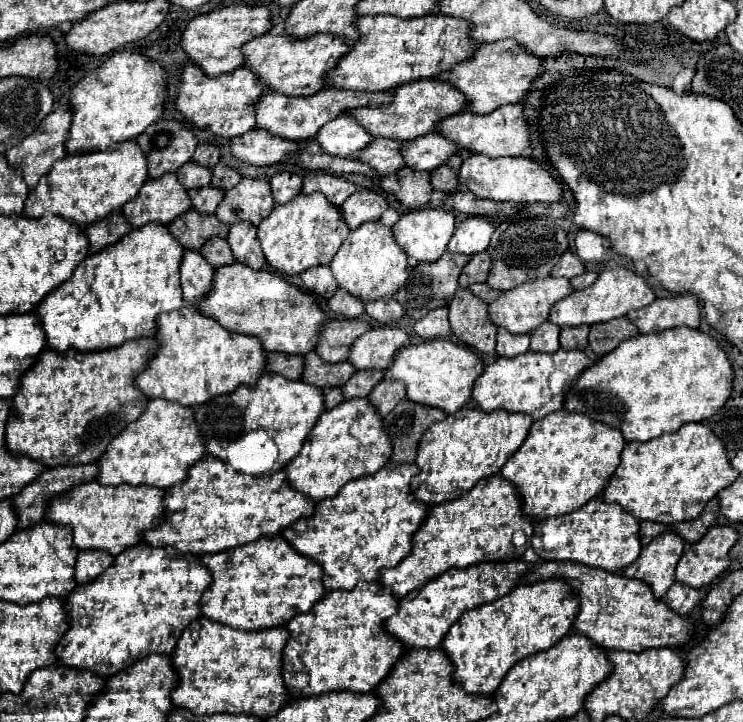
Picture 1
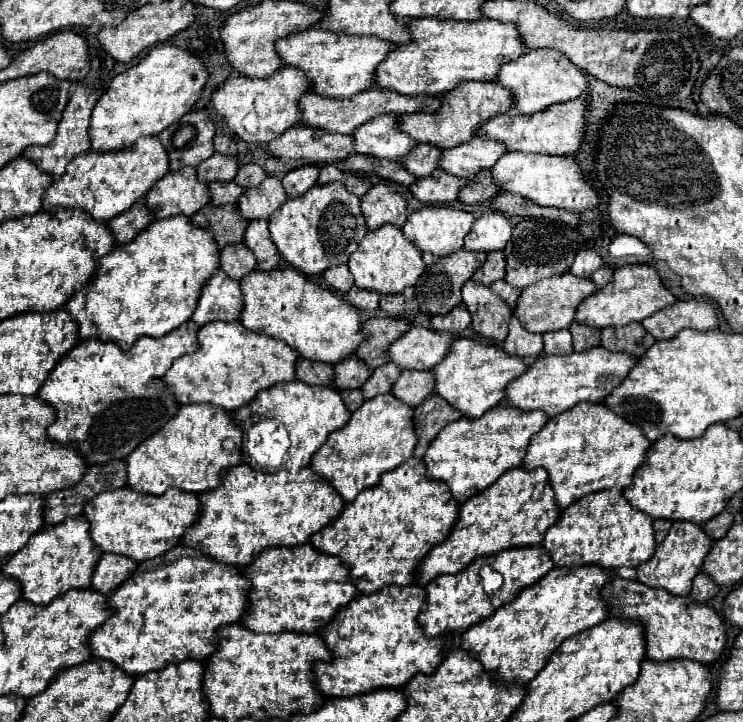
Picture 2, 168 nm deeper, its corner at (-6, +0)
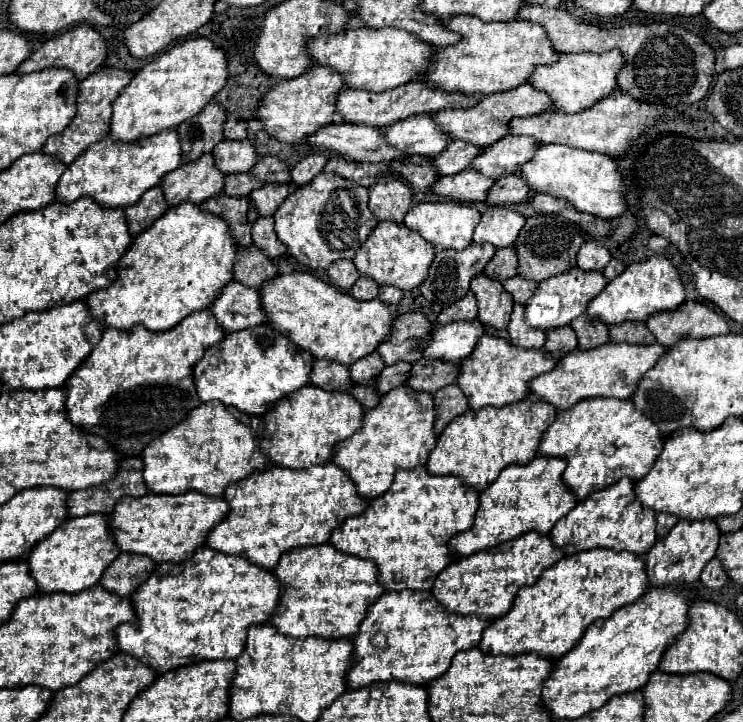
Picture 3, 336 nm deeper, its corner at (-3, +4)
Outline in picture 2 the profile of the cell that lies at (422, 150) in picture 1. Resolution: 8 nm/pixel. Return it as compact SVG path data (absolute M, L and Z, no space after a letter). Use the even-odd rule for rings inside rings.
M475 136L469 142L445 148L439 158L439 168L457 178L473 178L481 168L491 168L505 152L501 142Z

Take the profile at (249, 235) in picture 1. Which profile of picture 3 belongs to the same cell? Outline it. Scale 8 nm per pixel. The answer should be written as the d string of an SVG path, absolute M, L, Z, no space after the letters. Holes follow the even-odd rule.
M272 216L256 220L256 226L252 228L252 240L254 240L254 246L264 250L264 254L268 254L270 258L278 258L278 256L286 254L286 250L288 250L278 240L278 236L274 232L274 218Z

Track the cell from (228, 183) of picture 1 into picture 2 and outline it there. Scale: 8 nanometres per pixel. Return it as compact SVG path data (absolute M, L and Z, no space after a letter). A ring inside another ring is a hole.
M249 164L249 166L239 168L239 172L237 172L237 176L233 178L233 182L235 182L237 186L251 188L251 186L257 186L259 182L263 182L265 176L267 176L267 172L265 172L261 166L257 166L257 164Z

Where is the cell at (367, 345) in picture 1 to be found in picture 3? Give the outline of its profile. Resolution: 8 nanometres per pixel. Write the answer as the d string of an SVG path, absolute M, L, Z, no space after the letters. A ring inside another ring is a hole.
M478 318L436 326L436 330L426 342L424 356L444 358L448 362L462 362L474 352L482 336L484 336L484 324Z

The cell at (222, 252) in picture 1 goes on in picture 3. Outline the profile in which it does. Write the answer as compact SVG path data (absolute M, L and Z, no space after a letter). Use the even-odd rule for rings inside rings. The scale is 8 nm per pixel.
M248 246L238 252L238 260L234 266L234 280L238 280L240 284L260 290L264 282L272 280L276 274L278 268L274 266L272 258L262 254L256 246Z

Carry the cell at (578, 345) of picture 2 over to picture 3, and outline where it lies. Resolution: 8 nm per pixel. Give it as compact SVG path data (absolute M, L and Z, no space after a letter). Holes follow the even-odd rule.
M580 316L576 320L572 320L570 324L578 336L578 348L580 350L590 350L590 348L596 348L596 346L602 346L602 344L608 344L610 342L610 336L608 336L608 326L594 318L594 316Z

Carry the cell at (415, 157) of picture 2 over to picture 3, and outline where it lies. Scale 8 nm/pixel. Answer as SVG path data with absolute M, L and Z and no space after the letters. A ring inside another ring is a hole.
M454 140L452 146L448 146L448 150L444 150L444 154L440 154L440 158L434 158L436 166L440 166L440 174L458 174L466 168L470 168L472 160L476 156L482 154L482 148L462 142L462 140Z

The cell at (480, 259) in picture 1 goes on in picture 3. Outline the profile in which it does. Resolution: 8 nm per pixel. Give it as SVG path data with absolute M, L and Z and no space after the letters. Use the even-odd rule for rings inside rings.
M500 248L496 252L496 258L488 262L484 268L484 274L488 274L492 280L504 282L508 278L514 278L518 274L518 256L514 248Z

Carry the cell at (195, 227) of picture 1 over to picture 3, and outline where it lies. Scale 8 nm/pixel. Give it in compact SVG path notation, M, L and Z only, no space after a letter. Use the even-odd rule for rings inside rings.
M224 192L208 198L202 204L202 210L220 216L228 222L232 236L240 246L252 244L252 226L258 220L258 212L250 198L232 198Z

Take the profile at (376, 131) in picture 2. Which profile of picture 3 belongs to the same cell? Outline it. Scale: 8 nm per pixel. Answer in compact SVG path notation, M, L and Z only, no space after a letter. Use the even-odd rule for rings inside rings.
M420 114L420 118L408 118L408 122L396 122L382 128L388 142L408 154L420 154L434 158L446 150L452 138L434 122L432 114Z

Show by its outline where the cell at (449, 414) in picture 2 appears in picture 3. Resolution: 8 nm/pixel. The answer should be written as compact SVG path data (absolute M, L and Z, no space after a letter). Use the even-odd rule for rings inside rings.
M450 384L438 390L434 394L434 400L436 400L436 414L438 414L438 420L434 426L436 434L442 434L442 430L448 426L452 418L464 414L470 408L468 398L464 398L464 392L460 390L458 384Z

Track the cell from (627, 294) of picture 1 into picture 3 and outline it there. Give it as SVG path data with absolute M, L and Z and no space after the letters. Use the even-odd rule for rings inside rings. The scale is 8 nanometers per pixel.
M650 256L630 264L624 274L608 282L608 286L590 302L588 314L600 318L604 324L622 324L628 320L646 322L656 312L676 310L684 302L684 284L678 268L666 256Z

